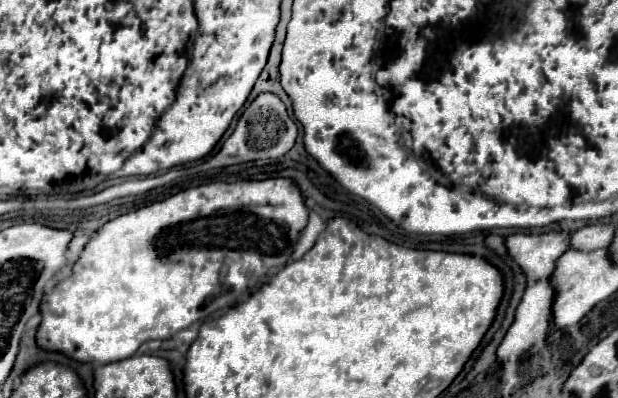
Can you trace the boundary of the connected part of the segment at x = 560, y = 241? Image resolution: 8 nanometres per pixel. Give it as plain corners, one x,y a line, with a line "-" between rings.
513,234
505,238
505,248
521,268
527,284
535,284
553,272
555,260
569,248
567,234

